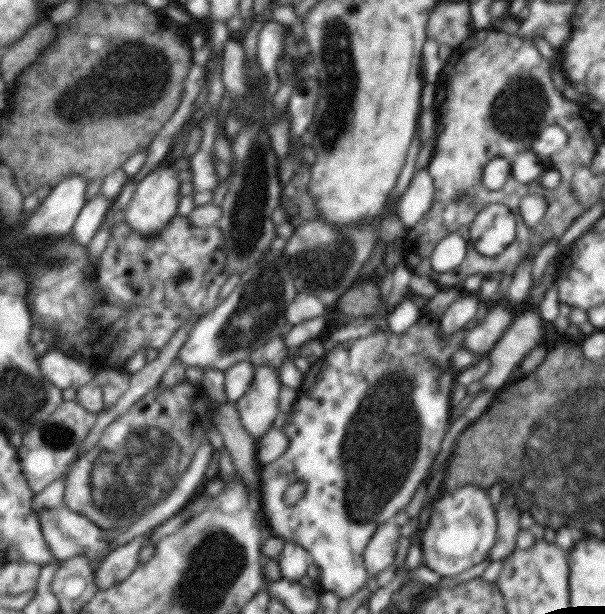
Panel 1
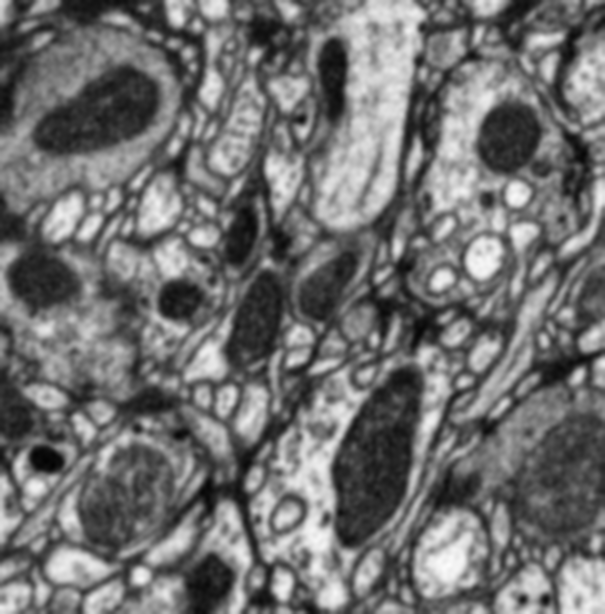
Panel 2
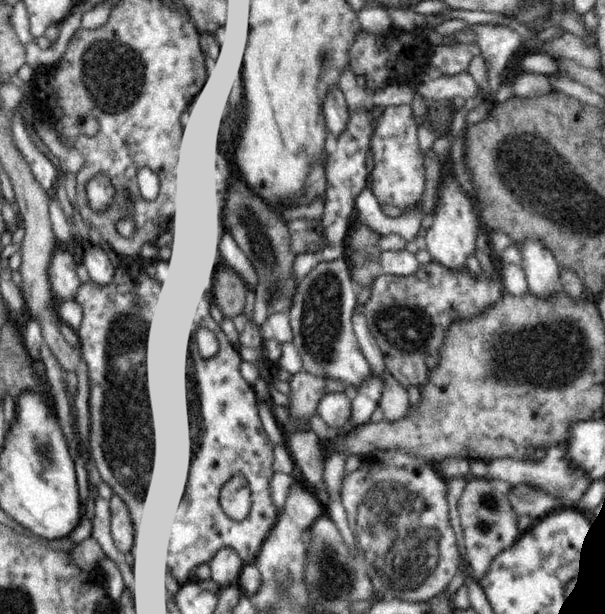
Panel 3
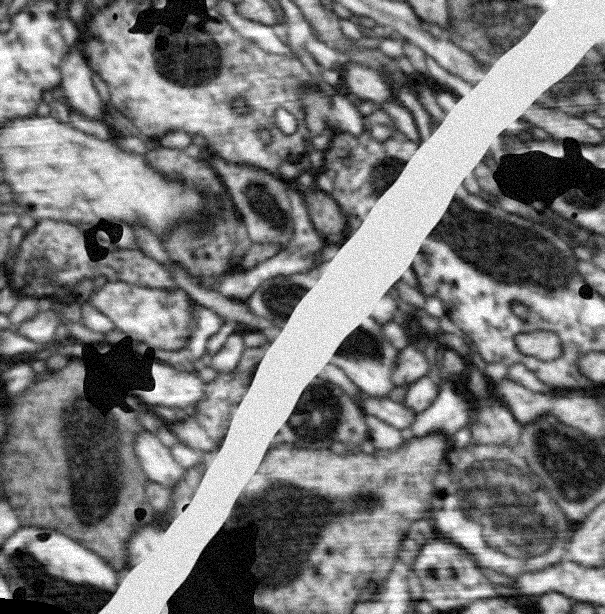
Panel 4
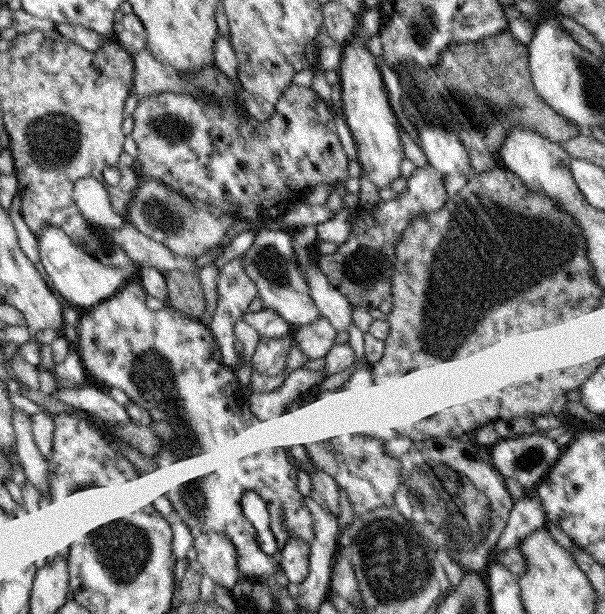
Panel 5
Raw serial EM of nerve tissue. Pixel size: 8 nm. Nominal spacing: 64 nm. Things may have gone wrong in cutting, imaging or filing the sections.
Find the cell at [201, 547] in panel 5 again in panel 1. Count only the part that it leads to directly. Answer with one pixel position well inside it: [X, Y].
[379, 555]

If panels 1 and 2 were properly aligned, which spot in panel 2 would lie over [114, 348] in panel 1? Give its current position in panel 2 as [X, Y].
[105, 373]

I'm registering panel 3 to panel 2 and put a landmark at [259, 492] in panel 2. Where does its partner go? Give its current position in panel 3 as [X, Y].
[270, 490]

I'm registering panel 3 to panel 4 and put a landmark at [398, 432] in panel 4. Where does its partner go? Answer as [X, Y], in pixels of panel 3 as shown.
[381, 402]

